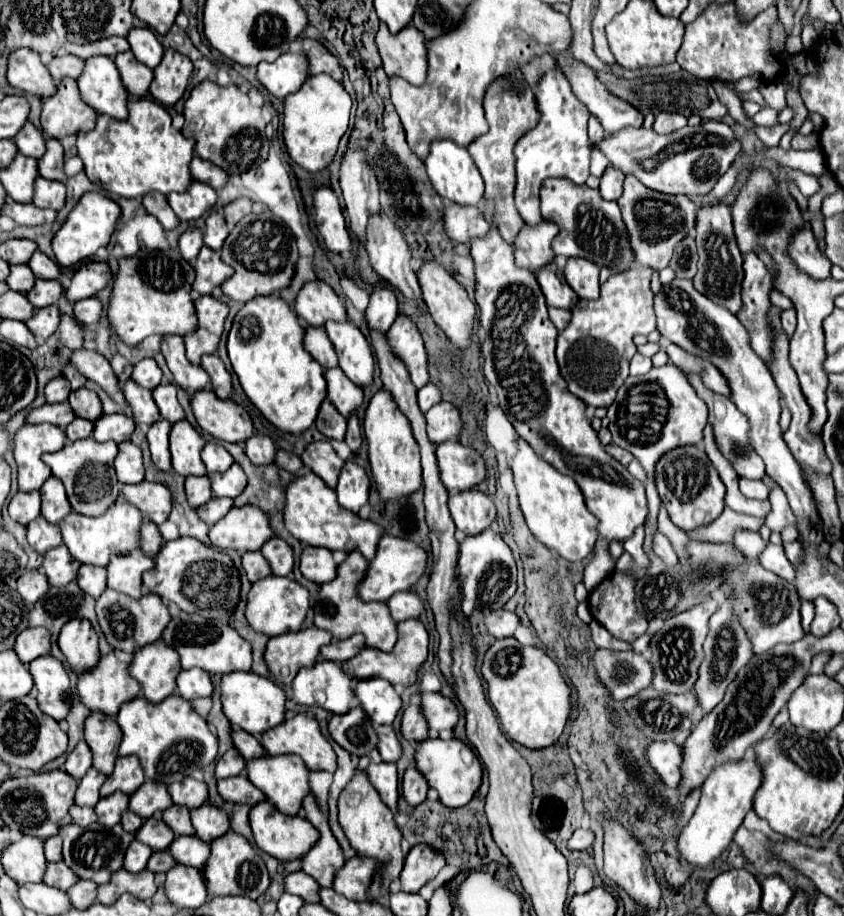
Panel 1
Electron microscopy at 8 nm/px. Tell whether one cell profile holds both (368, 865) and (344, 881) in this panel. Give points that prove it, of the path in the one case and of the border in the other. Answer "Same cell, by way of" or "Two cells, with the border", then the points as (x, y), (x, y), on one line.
Same cell, by way of (356, 873)

